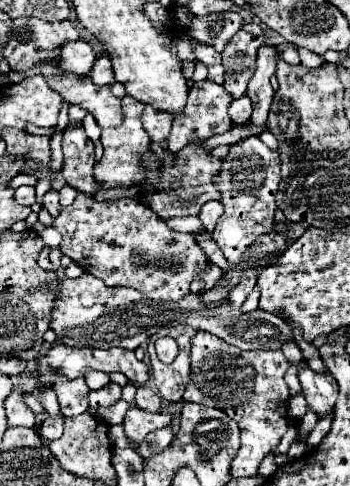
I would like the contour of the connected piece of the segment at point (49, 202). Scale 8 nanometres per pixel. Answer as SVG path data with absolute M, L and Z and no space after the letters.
M49 189L47 193L45 193L45 197L43 197L43 207L51 213L51 217L57 217L59 213L61 213L61 205L59 205L59 191L57 189Z

